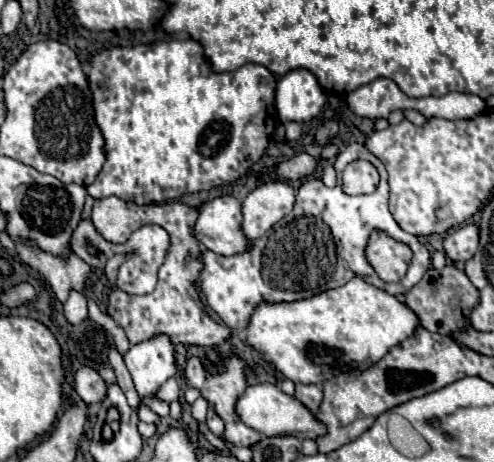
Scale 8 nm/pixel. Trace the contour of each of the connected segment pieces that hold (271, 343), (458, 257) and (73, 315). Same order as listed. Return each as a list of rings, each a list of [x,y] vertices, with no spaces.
[[[354,276],[340,288],[320,292],[312,298],[294,300],[294,302],[260,302],[250,316],[246,326],[246,342],[262,354],[264,362],[278,370],[284,378],[294,384],[322,384],[332,378],[334,372],[342,372],[348,368],[366,370],[374,362],[378,362],[392,346],[400,344],[408,336],[412,336],[418,326],[416,314],[406,308],[398,298],[386,294],[384,290],[364,282],[360,276]]]
[[[464,224],[444,236],[444,252],[452,262],[466,262],[478,248],[478,226]]]
[[[72,290],[70,292],[70,298],[64,302],[64,314],[66,314],[66,320],[70,324],[80,324],[88,318],[88,306],[86,306],[86,298],[84,294]]]

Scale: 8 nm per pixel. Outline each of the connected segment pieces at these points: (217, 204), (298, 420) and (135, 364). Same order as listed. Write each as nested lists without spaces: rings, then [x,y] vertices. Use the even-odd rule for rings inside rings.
[[[232,196],[214,198],[198,206],[198,220],[194,224],[194,236],[198,242],[224,256],[232,256],[248,250],[248,238],[240,230],[242,206]]]
[[[270,382],[246,386],[246,390],[240,394],[240,398],[236,402],[236,414],[240,416],[240,420],[246,426],[254,428],[256,432],[260,432],[264,436],[286,436],[288,434],[288,436],[296,436],[300,440],[304,440],[304,438],[316,440],[318,436],[326,434],[326,426],[322,422],[318,422],[316,416],[306,406],[302,406],[296,398],[284,394]]]
[[[166,334],[132,344],[124,354],[124,362],[140,398],[154,398],[158,388],[178,372],[176,350]]]

